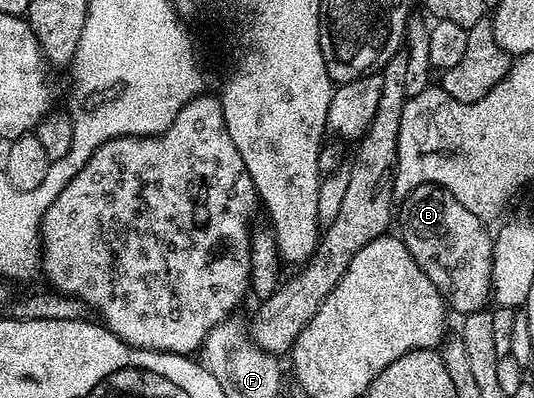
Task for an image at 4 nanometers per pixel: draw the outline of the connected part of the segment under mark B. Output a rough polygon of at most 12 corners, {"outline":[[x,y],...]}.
{"outline":[[432,182],[400,237],[458,316],[492,298],[492,234]]}

